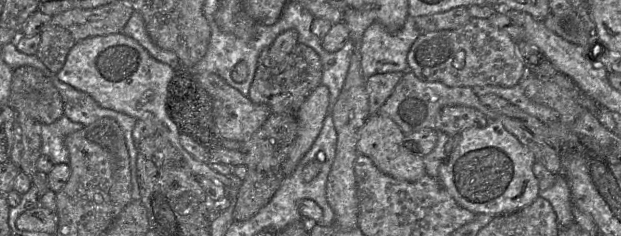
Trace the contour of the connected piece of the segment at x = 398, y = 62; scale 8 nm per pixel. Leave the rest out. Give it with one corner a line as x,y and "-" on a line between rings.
410,16
404,26
395,33
389,32
380,23
372,23
359,43
365,78
381,73
407,72
408,52
419,35
415,20

